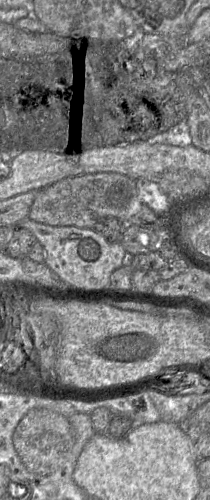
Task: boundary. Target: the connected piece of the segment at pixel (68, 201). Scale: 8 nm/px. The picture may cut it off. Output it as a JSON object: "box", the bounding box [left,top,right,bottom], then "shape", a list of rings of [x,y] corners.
{"box":[28,172,141,228],"shape":[[[98,172],[59,180],[37,192],[28,218],[50,226],[76,226],[94,228],[96,222],[106,216],[114,216],[128,224],[128,220],[141,209],[136,179],[117,172]]]}

